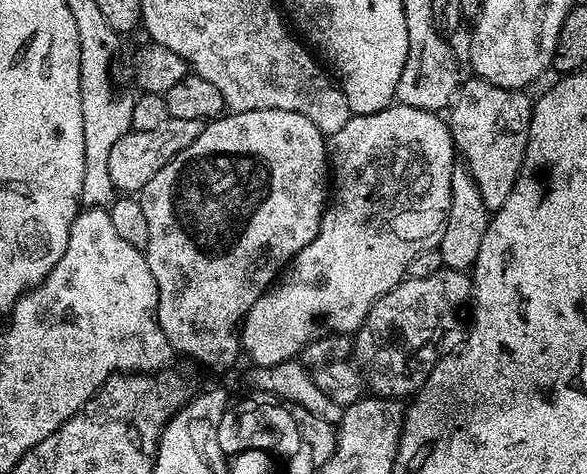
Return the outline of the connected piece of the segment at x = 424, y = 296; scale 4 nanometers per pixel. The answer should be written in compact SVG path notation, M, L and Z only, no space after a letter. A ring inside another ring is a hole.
M437 268L431 274L426 274L423 278L413 278L407 276L402 279L402 283L396 288L392 288L368 312L362 327L353 335L354 355L353 361L359 370L365 385L371 395L379 398L405 399L407 396L417 394L418 389L428 380L432 368L438 362L440 351L443 349L442 341L446 338L446 333L454 326L454 317L458 314L458 309L462 305L469 303L472 298L472 278L464 270L447 270Z

